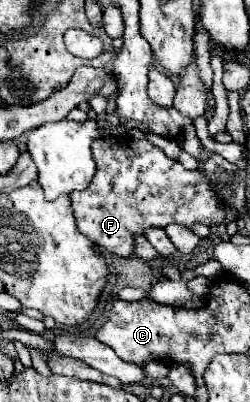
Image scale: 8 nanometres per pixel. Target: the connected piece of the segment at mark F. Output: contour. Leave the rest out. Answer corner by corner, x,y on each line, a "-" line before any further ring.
105,136
97,138
91,146
93,160
97,164
97,172
91,184
85,190
75,190
69,194
73,202
73,212
77,220
77,228
91,238
97,246
117,254
117,256
131,256
133,254
133,232
143,232
149,226
165,228
171,222
189,226
193,222
201,224
219,224
225,218
223,208
217,202
215,192
211,190
207,178
199,170
185,170
177,160
167,158
157,146
151,146
147,140
133,140
129,136

